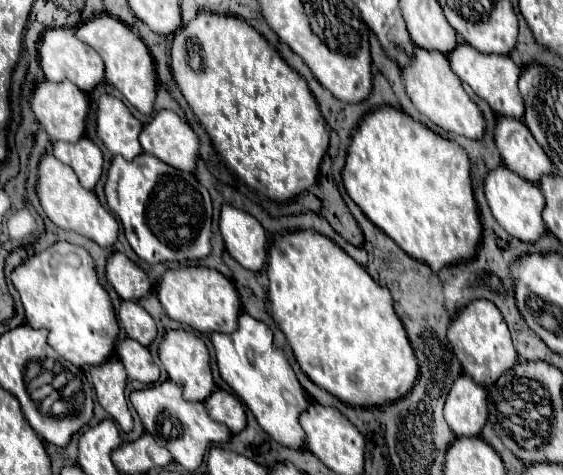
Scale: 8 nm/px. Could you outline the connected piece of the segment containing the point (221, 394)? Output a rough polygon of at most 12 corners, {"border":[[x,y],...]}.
{"border":[[215,390],[205,408],[233,434],[247,426],[243,404]]}

